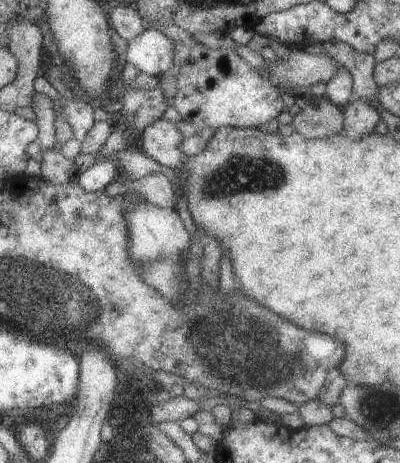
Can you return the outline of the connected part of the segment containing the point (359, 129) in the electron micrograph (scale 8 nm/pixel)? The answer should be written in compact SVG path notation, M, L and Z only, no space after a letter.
M352 97L342 108L343 122L341 132L351 140L359 140L363 136L374 133L380 117L373 106L369 106L364 99Z

